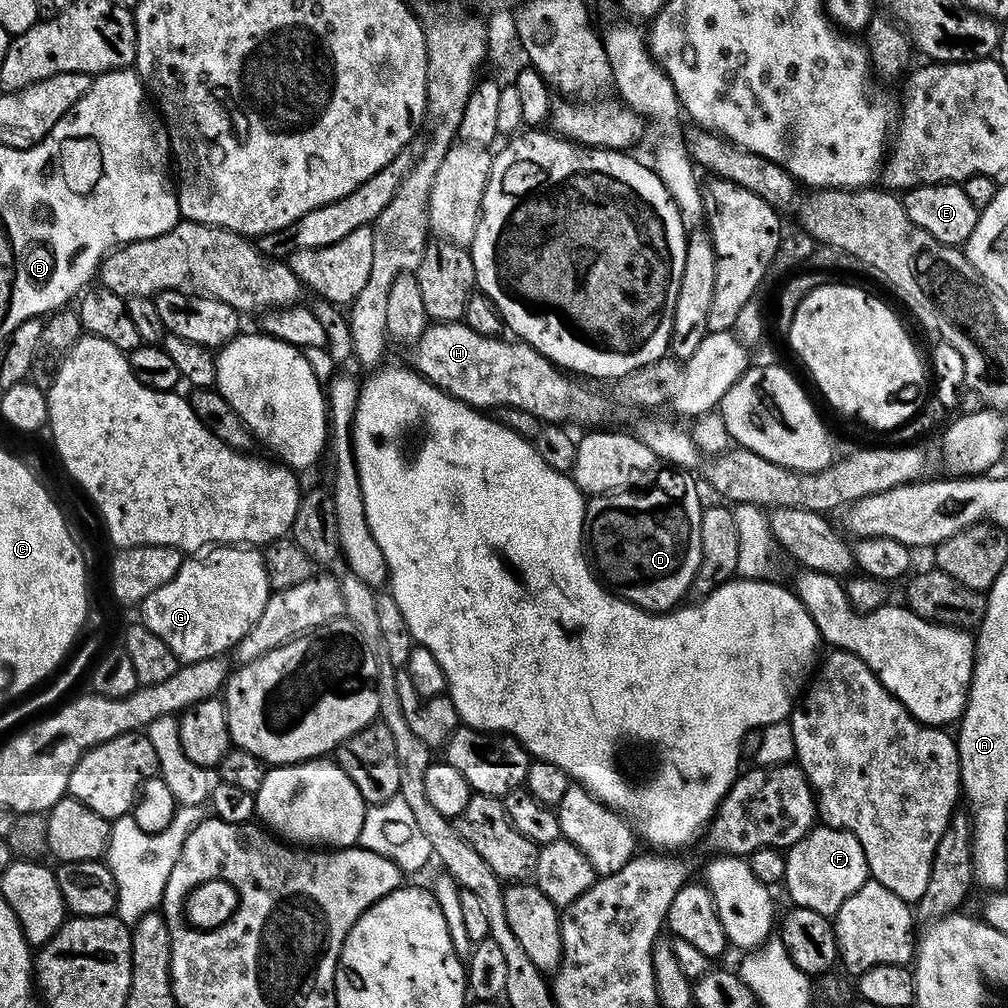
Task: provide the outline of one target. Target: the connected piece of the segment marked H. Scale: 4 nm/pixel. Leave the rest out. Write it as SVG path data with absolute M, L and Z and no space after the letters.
M461 322L458 324L437 324L433 323L424 333L422 338L414 345L414 352L416 352L416 364L414 364L415 371L419 372L429 384L440 388L443 392L452 396L456 400L468 405L470 408L477 410L492 410L488 408L517 408L520 412L529 412L532 416L537 416L538 419L544 420L545 425L548 426L573 426L572 424L592 424L588 426L596 426L600 420L600 416L604 416L608 412L609 405L606 403L605 397L595 396L592 392L587 392L580 383L566 375L561 369L557 368L555 364L549 362L545 356L540 352L536 352L528 344L523 342L513 342L508 338L486 338L482 334L474 334L474 330L470 330L467 324Z

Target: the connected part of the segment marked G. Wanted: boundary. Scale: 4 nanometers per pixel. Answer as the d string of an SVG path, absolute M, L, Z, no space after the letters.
M216 546L203 558L185 559L182 570L178 570L175 578L170 582L166 582L166 586L162 586L162 590L154 590L154 594L150 594L150 598L144 600L142 605L142 611L144 611L142 623L145 628L150 630L150 634L158 634L158 638L162 638L162 642L166 642L166 646L170 646L170 650L174 650L176 657L184 664L197 664L203 660L214 660L231 653L236 645L242 642L242 638L246 638L246 634L250 634L250 630L254 630L258 618L262 618L262 610L266 610L268 600L272 597L273 591L272 584L268 581L268 575L266 574L263 551L257 550L252 546Z

